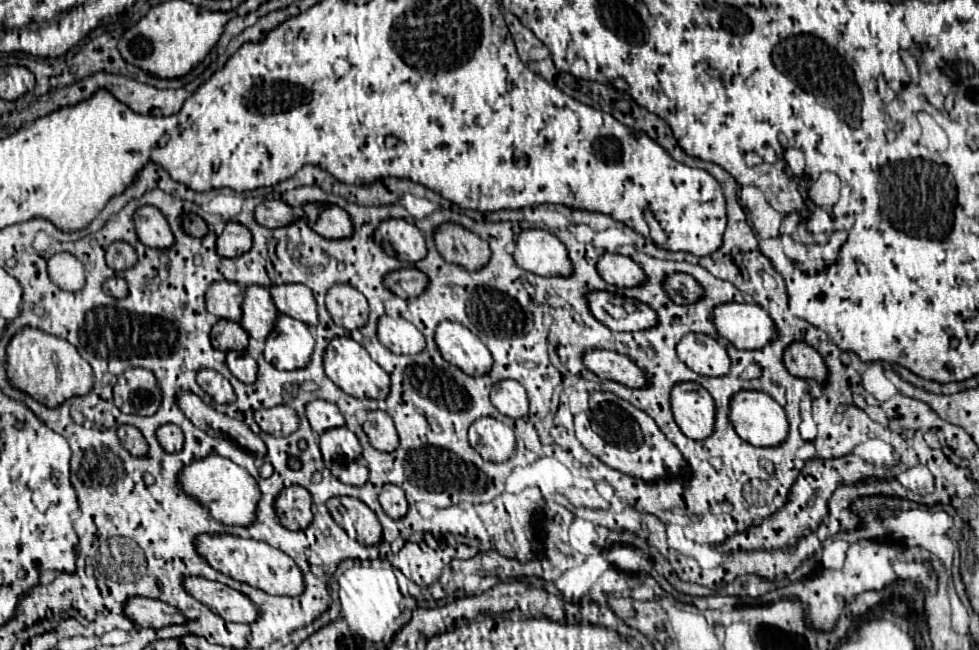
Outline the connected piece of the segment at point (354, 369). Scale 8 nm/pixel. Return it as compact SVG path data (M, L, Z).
M343 336L343 338L333 338L331 344L327 346L325 352L325 374L349 396L355 398L375 398L375 400L383 400L389 394L391 388L391 380L387 376L387 372L371 360L369 352L357 344L353 338Z

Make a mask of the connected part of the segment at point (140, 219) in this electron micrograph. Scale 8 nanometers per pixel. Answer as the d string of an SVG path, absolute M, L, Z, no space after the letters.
M141 206L135 212L135 226L139 240L149 248L167 250L175 244L175 238L165 216L155 206Z

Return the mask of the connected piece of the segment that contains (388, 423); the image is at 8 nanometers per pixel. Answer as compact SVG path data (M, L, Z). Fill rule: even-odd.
M383 410L367 412L367 420L363 424L363 430L369 436L369 442L373 448L377 448L381 452L397 450L399 436L397 436L393 420L387 412L383 412Z

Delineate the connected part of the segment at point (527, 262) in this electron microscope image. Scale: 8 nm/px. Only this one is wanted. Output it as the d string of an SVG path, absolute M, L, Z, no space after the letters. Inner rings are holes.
M523 230L517 236L515 252L517 264L539 276L571 276L573 264L567 248L547 230Z

